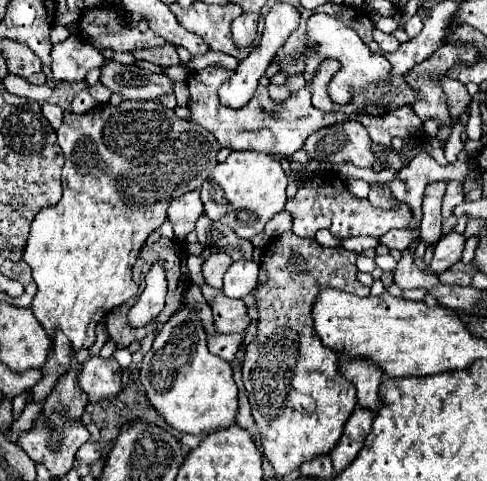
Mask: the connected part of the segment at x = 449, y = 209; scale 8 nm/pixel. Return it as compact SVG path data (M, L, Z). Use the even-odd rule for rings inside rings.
M449 180L449 182L447 182L447 192L445 192L445 198L443 198L443 210L441 210L443 220L447 220L447 218L453 214L453 208L455 208L461 200L463 200L461 182Z

